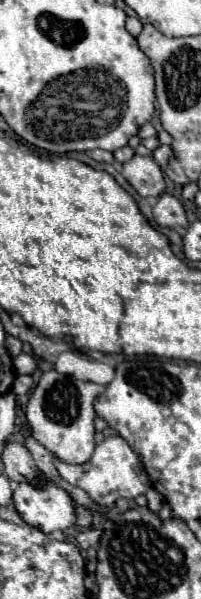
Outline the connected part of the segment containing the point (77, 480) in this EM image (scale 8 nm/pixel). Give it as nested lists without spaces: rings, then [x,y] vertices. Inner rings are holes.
[[[120,435],[108,437],[100,445],[96,445],[90,461],[86,461],[82,465],[70,465],[70,463],[64,463],[56,457],[52,461],[54,461],[54,467],[58,469],[58,473],[70,485],[84,489],[90,495],[90,499],[96,501],[100,507],[112,507],[114,501],[120,499],[120,497],[134,499],[134,497],[146,493],[152,487],[150,477],[148,477],[144,465],[140,463],[138,453],[134,453],[134,449]]]

